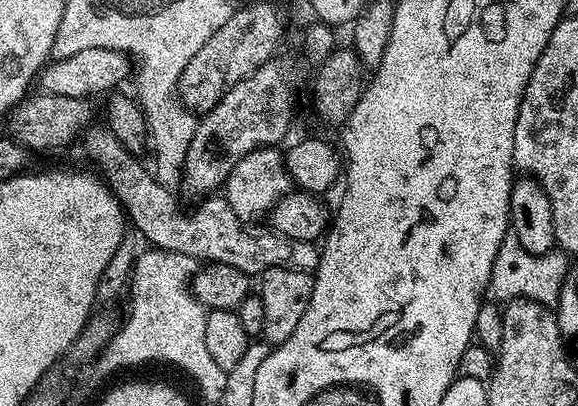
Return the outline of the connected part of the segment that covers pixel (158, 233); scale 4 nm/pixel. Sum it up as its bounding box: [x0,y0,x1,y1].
[81,124,321,275]

